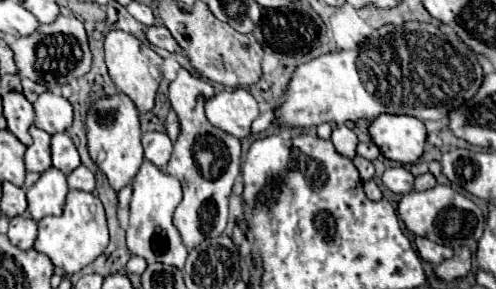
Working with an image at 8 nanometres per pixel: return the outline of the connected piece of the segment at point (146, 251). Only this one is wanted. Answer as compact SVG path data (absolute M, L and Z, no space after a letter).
M144 161L134 183L132 183L132 198L129 206L129 220L126 229L126 244L132 255L143 257L148 264L166 263L178 269L184 267L188 249L184 247L180 233L172 223L172 215L176 205L182 199L180 181L172 175L166 175L154 163Z

